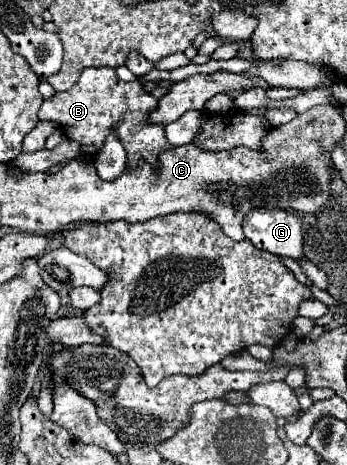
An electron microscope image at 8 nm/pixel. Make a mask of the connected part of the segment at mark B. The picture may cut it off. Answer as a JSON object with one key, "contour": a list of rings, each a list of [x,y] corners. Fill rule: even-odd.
{"contour":[[[84,69],[80,73],[78,83],[62,93],[54,93],[50,99],[44,99],[40,107],[40,121],[54,121],[60,125],[68,139],[74,139],[82,145],[82,153],[92,157],[104,145],[104,139],[112,125],[118,123],[116,135],[120,137],[126,153],[128,165],[134,167],[140,159],[150,161],[154,165],[160,151],[170,149],[172,145],[166,141],[164,125],[146,125],[146,117],[150,109],[156,107],[156,99],[142,89],[138,81],[124,83],[116,77],[114,69]]]}

